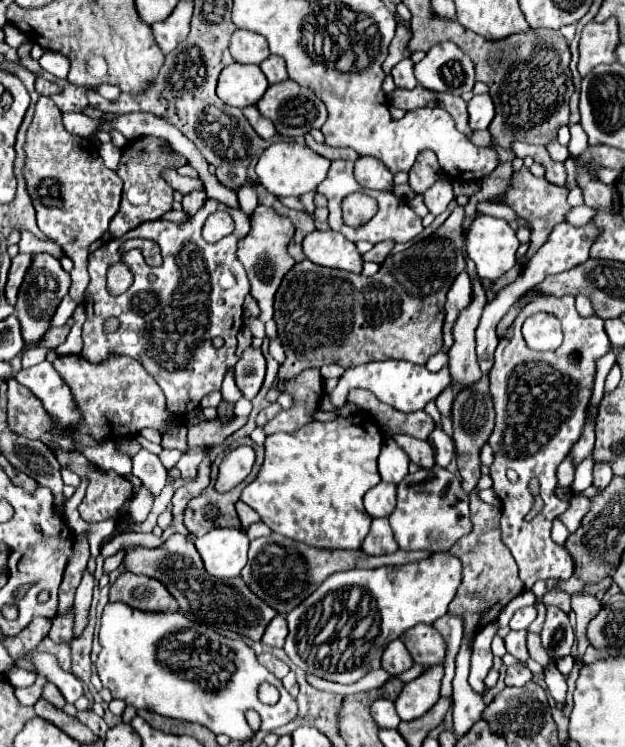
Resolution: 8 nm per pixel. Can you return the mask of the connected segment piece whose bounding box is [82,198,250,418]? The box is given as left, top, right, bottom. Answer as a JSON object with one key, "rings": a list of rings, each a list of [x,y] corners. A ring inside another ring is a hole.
{"rings":[[[210,198],[186,224],[176,224],[176,222],[168,222],[168,220],[158,218],[158,220],[146,222],[144,226],[138,226],[136,230],[130,230],[124,238],[114,238],[110,242],[104,242],[96,252],[90,254],[90,264],[88,264],[90,284],[86,288],[86,300],[84,300],[86,322],[84,322],[82,356],[92,364],[100,364],[112,354],[134,356],[136,360],[140,360],[140,364],[146,370],[150,370],[150,376],[164,390],[167,408],[170,408],[170,412],[176,418],[194,412],[206,394],[220,390],[220,384],[222,384],[226,370],[238,362],[238,358],[236,358],[236,334],[240,332],[240,328],[244,324],[242,322],[242,302],[244,302],[246,294],[250,292],[250,284],[248,284],[248,276],[246,276],[244,266],[236,258],[236,246],[238,246],[238,240],[248,234],[248,230],[250,230],[250,218],[242,210],[230,208],[230,206]],[[216,210],[228,212],[236,224],[236,230],[230,236],[222,238],[220,242],[208,244],[202,238],[200,230],[202,230],[202,222],[206,222],[206,216],[210,216]],[[128,238],[150,238],[156,244],[160,244],[164,264],[160,268],[150,268],[144,262],[140,250],[130,250],[126,254],[120,254],[120,244],[126,242]],[[120,256],[124,262],[130,264],[130,270],[134,272],[134,284],[130,286],[128,292],[114,298],[106,290],[106,270],[112,264],[116,264],[120,260]],[[148,274],[154,274],[156,280],[148,282]],[[228,274],[232,274],[232,286],[222,286],[220,276],[228,276]],[[112,316],[120,320],[120,326],[114,332],[106,332],[104,320],[112,318]],[[216,336],[224,338],[222,348],[212,346],[212,338],[216,338]]]}

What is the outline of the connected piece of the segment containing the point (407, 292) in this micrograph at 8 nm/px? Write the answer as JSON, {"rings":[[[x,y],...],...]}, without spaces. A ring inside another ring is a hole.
{"rings":[[[456,206],[450,218],[418,246],[410,246],[404,252],[390,254],[380,266],[378,274],[366,278],[362,274],[344,272],[336,268],[316,266],[310,260],[298,262],[282,280],[276,302],[274,320],[278,324],[278,338],[286,350],[286,362],[278,370],[278,380],[296,378],[306,368],[322,368],[324,364],[340,364],[344,368],[368,364],[374,360],[406,360],[424,366],[430,356],[442,348],[444,326],[444,302],[454,278],[464,272],[466,262],[462,256],[462,220],[464,208]]]}

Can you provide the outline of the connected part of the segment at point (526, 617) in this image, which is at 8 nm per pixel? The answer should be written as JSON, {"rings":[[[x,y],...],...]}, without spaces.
{"rings":[[[526,606],[516,610],[516,614],[510,618],[510,630],[524,630],[528,628],[536,618],[536,606]]]}

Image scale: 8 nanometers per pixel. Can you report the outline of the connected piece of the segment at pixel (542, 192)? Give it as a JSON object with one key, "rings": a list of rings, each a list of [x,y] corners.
{"rings":[[[522,166],[520,172],[512,174],[510,188],[502,196],[494,198],[494,202],[506,204],[508,208],[512,208],[516,212],[518,218],[522,218],[522,220],[526,220],[530,224],[530,228],[532,228],[532,244],[530,244],[530,248],[526,252],[528,259],[546,242],[548,232],[552,232],[552,228],[558,222],[564,222],[564,214],[570,210],[570,206],[566,202],[566,196],[568,196],[566,186],[554,186],[554,184],[546,182],[544,178],[536,178],[536,176],[532,176],[532,172],[528,168]]]}

